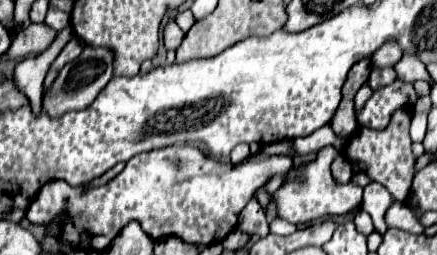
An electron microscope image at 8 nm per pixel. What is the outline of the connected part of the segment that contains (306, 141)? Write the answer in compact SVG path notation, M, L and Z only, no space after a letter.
M330 124L328 126L322 126L320 130L312 132L310 136L304 136L300 140L294 140L294 148L296 148L296 152L300 155L307 155L325 146L334 146L340 153L343 152L346 146L346 139L337 137L330 130Z

